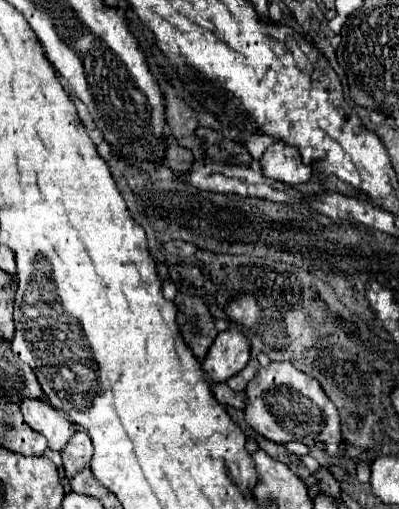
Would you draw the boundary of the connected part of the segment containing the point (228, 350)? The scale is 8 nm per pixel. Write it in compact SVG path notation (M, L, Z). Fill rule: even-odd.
M236 329L218 333L202 369L214 383L224 383L240 373L250 361L250 341ZM210 371L210 373L208 373Z

